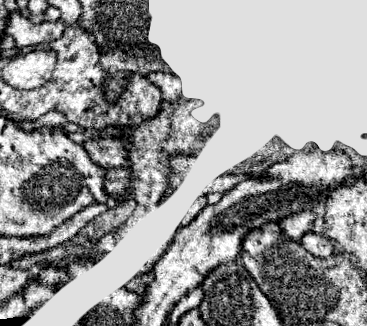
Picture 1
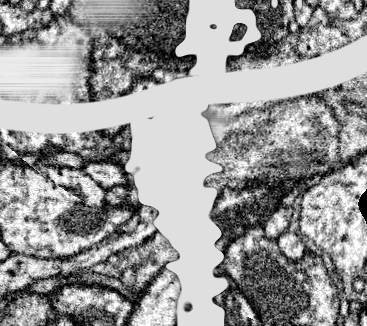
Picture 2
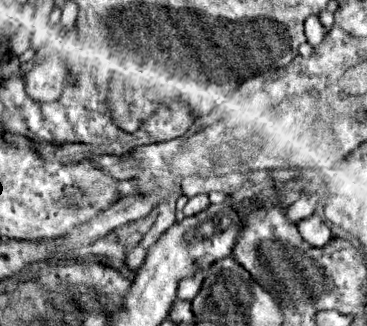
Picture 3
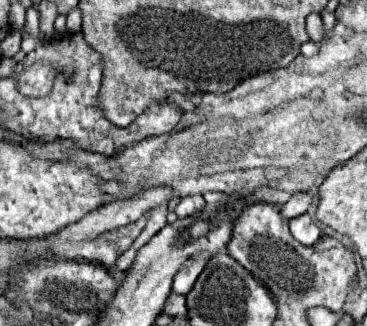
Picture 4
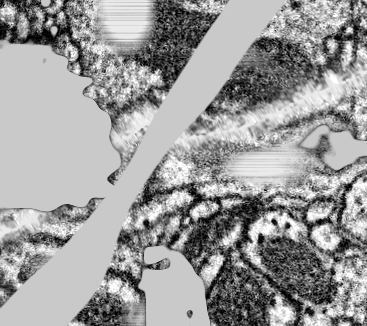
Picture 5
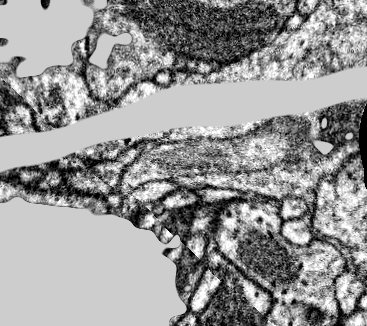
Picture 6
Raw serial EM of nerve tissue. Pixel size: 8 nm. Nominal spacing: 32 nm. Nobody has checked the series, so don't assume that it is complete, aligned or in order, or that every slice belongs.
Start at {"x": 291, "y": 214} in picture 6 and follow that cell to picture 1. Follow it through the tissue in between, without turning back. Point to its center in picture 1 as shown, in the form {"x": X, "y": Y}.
{"x": 300, "y": 223}

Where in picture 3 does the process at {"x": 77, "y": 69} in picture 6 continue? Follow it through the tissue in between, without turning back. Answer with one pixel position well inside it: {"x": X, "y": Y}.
{"x": 84, "y": 116}

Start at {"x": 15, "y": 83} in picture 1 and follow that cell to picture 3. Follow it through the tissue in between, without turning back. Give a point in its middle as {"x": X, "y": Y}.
{"x": 46, "y": 81}

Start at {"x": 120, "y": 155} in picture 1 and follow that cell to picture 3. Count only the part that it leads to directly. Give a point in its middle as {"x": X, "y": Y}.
{"x": 123, "y": 169}

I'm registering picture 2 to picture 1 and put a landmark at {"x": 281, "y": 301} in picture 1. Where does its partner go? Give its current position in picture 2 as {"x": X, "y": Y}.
{"x": 259, "y": 305}

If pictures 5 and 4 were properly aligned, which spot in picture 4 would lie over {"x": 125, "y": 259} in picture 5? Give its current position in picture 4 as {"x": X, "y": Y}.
{"x": 100, "y": 248}

